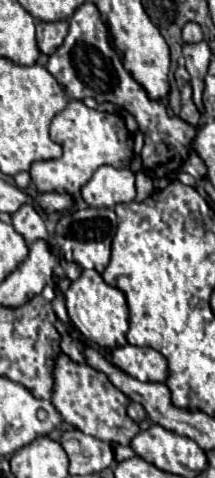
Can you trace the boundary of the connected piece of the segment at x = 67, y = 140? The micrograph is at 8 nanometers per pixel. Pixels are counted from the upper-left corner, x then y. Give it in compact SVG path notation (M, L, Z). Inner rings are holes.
M70 101L64 111L52 119L50 137L62 147L62 157L52 161L36 161L30 167L32 183L40 193L68 193L78 195L92 173L102 165L112 165L116 169L128 167L132 159L134 139L126 129L124 117L116 113L102 113L88 109L82 101Z

